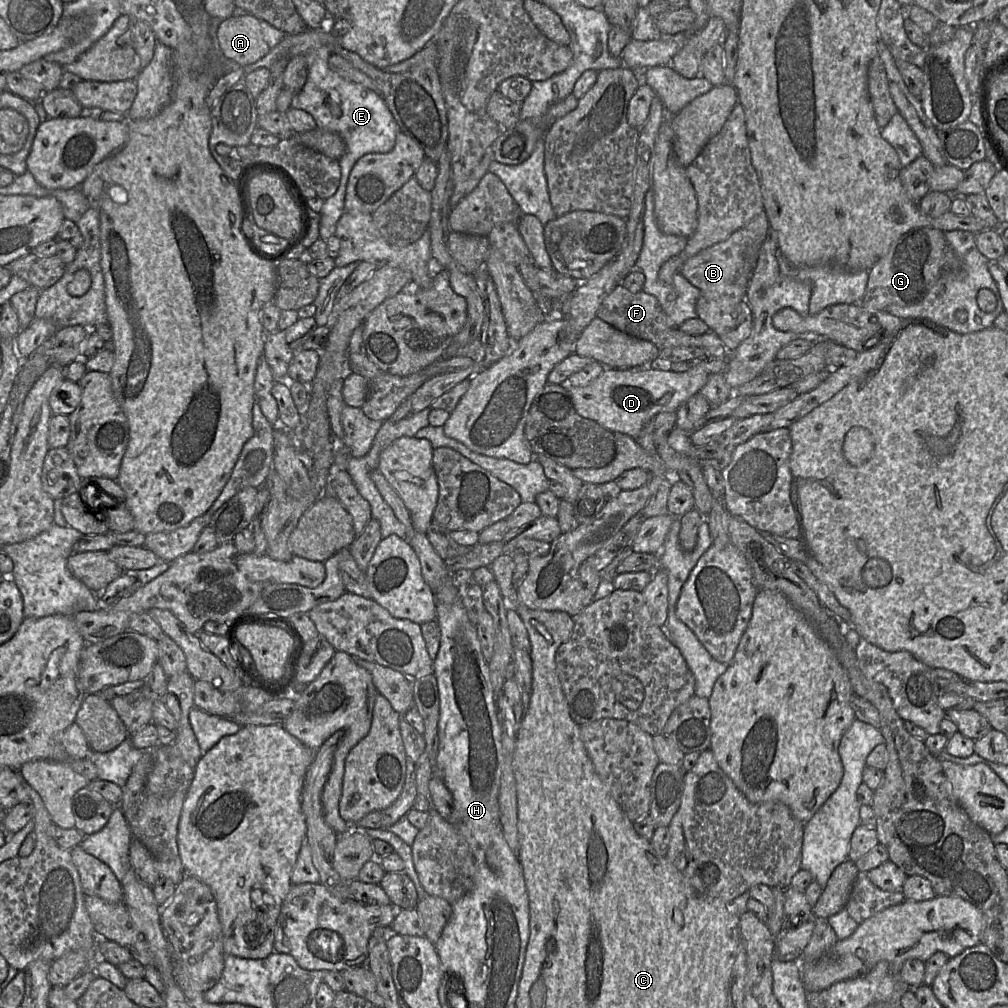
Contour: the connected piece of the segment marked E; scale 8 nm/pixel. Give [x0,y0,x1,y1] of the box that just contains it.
[256,21,401,240]

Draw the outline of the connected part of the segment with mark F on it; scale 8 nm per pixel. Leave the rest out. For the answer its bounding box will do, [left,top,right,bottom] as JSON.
[596,283,725,351]

